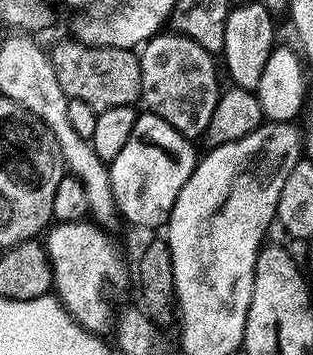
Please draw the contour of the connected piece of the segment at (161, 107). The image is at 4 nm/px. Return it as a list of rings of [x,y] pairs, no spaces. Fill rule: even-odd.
[[[159,33],[154,35],[146,42],[146,44],[144,44],[141,48],[140,54],[138,55],[138,60],[140,61],[140,85],[142,86],[142,97],[140,103],[141,106],[146,106],[143,108],[145,108],[149,114],[155,115],[156,117],[164,117],[164,121],[168,121],[168,125],[172,125],[172,129],[176,129],[185,139],[194,141],[197,140],[197,135],[198,138],[205,136],[206,130],[208,129],[208,121],[212,121],[212,113],[216,113],[216,105],[218,104],[218,96],[220,94],[220,86],[218,87],[218,71],[220,75],[220,67],[216,62],[215,56],[210,55],[196,41],[192,41],[186,35],[179,35],[177,33],[169,33],[170,35],[166,34],[167,33]]]

